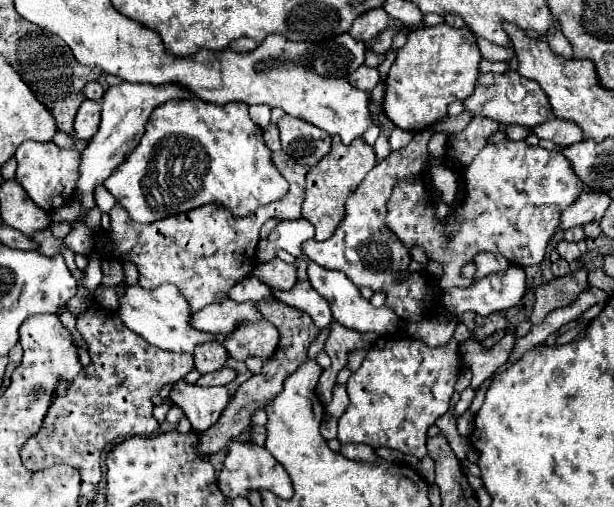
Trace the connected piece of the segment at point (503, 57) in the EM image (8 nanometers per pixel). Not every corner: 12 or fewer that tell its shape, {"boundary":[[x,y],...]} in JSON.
{"boundary":[[479,38],[481,56],[489,62],[509,62],[515,56],[511,44],[499,46]]}

